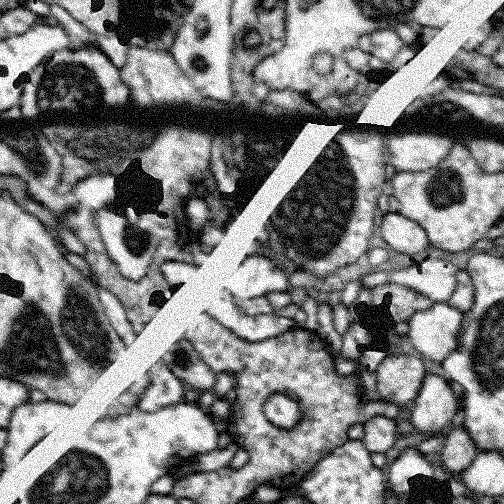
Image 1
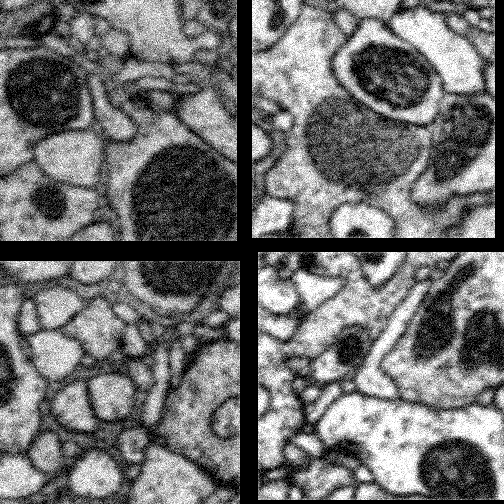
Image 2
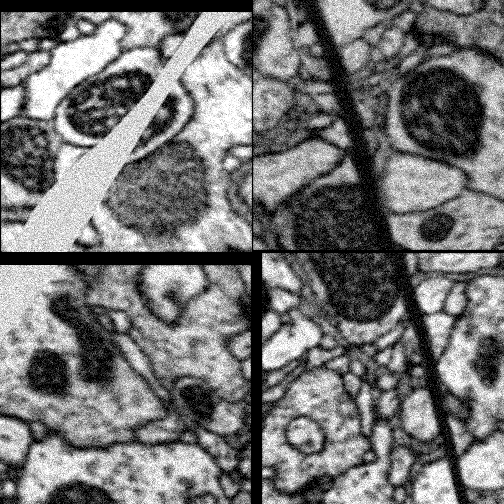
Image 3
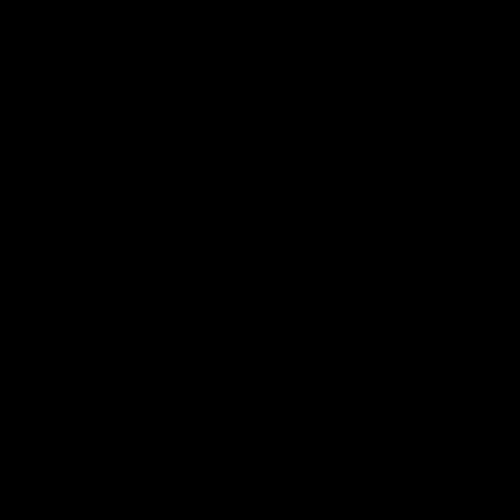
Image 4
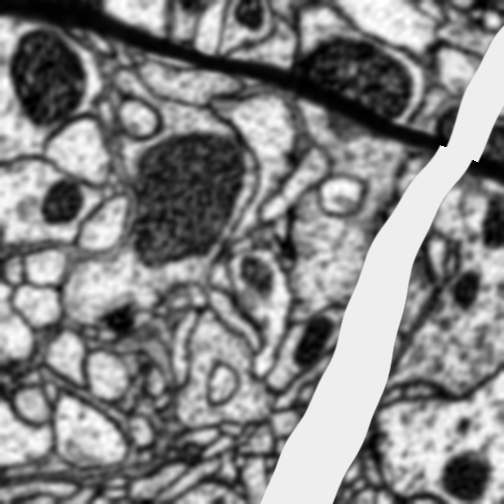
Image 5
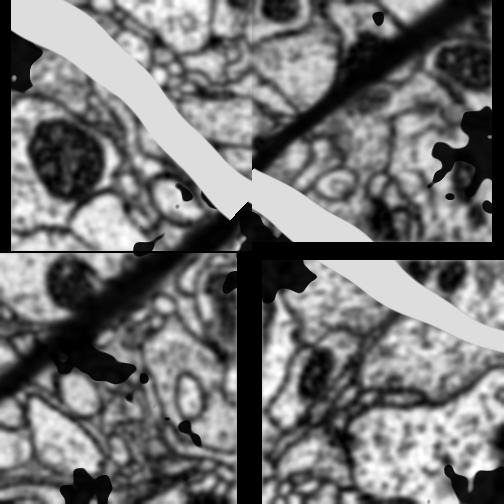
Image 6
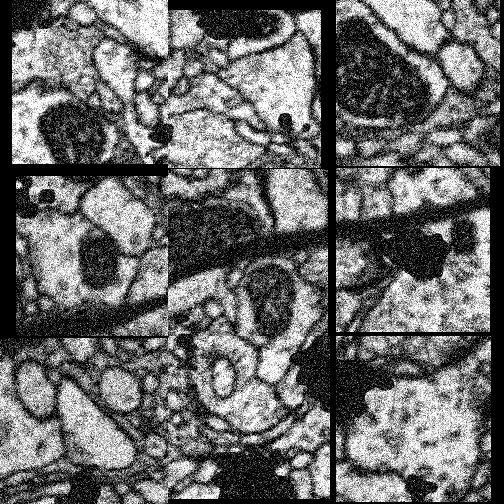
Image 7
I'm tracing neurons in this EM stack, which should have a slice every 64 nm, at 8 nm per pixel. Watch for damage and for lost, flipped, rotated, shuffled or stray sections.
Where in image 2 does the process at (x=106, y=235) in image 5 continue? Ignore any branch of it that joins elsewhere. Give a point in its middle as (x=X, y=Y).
(x=93, y=265)

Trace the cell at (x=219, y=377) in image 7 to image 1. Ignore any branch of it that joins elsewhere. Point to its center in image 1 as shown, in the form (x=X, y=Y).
(x=284, y=413)

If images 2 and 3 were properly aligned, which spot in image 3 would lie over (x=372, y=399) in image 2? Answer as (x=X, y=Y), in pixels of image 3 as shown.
(x=169, y=447)

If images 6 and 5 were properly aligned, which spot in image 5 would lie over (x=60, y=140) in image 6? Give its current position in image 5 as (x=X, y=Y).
(x=43, y=61)

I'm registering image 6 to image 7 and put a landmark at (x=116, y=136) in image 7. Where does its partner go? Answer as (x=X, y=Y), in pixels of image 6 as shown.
(x=113, y=162)

